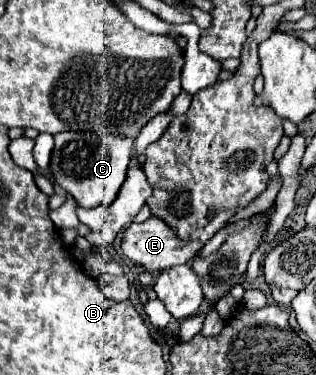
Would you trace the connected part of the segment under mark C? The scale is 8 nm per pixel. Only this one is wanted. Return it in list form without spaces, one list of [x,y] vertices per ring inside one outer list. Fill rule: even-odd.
[[[60,132],[54,136],[56,144],[52,150],[50,170],[54,180],[74,196],[78,206],[96,208],[100,204],[110,204],[122,182],[126,180],[126,170],[130,164],[134,138],[130,136],[110,136],[92,132]],[[72,154],[72,156],[66,156]]]

